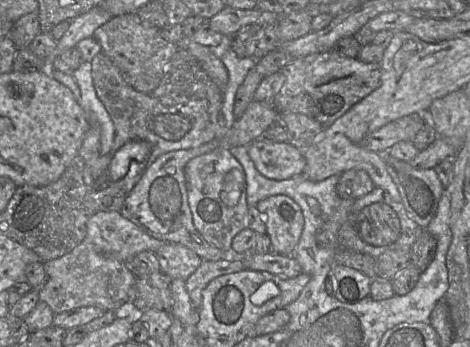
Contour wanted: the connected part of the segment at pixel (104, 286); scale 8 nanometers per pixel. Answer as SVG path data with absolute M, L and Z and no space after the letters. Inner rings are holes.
M84 239L67 254L43 261L47 282L39 290L39 298L47 303L55 314L85 306L97 306L103 311L123 311L127 303L133 303L136 278L124 262L106 255Z

